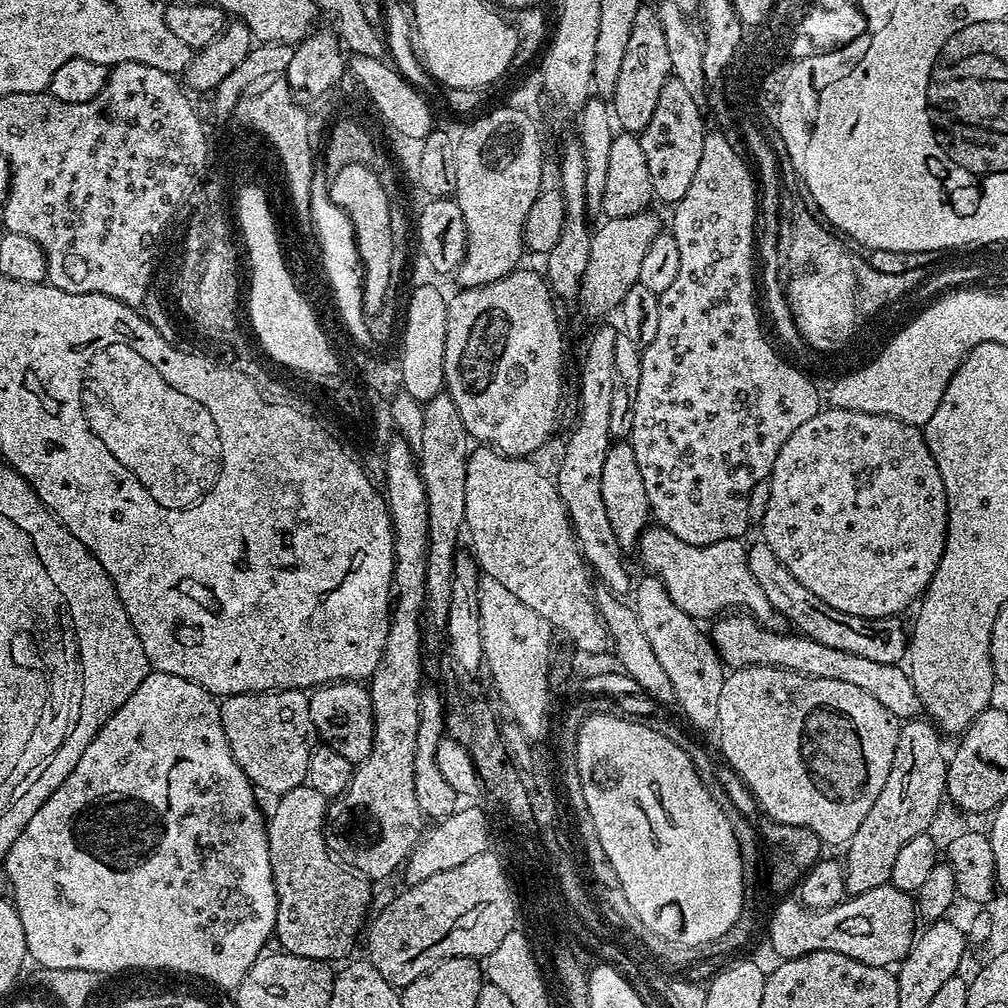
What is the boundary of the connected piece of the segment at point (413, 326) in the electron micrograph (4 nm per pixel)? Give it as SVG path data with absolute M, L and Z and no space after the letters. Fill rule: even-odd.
M420 284L408 296L408 309L403 309L404 337L400 340L398 357L402 362L403 389L414 399L426 402L445 391L446 314L448 300L432 284Z

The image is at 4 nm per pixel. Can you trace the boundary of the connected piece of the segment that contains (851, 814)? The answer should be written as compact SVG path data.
M750 666L749 668L737 668L729 671L724 677L722 695L718 702L718 722L716 728L720 732L720 752L724 760L744 779L746 787L752 791L754 799L760 803L763 815L769 820L777 820L790 826L806 826L806 830L814 830L818 838L825 845L847 845L848 841L858 834L858 826L866 814L870 814L870 806L874 806L878 794L882 794L882 786L886 786L886 778L890 778L890 766L894 762L894 750L898 746L898 734L900 733L901 721L896 719L878 698L866 694L859 686L853 686L846 682L837 682L834 678L814 678L803 676L797 672L791 672L785 668L774 666Z

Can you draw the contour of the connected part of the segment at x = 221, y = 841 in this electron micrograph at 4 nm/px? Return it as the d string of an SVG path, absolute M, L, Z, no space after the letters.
M155 670L114 710L109 720L101 724L98 734L82 750L78 766L42 802L38 814L26 822L26 830L18 834L14 846L2 857L2 866L8 875L10 903L22 922L22 934L26 934L28 956L40 968L54 970L90 970L103 972L124 972L127 968L173 968L176 972L189 972L201 976L220 988L234 990L246 978L250 966L265 951L276 931L276 891L270 866L270 846L268 845L268 825L265 813L260 813L256 801L257 789L248 781L242 766L234 762L230 754L230 744L226 742L226 732L222 730L220 705L198 682L186 682L174 674L162 674Z

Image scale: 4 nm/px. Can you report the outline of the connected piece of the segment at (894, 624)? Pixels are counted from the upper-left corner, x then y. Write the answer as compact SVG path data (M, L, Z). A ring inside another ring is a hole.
M757 542L748 548L748 561L750 574L754 574L758 586L766 598L770 598L770 606L774 606L777 613L799 635L809 636L814 642L822 642L822 646L830 646L834 650L846 650L846 654L862 654L862 658L871 658L873 662L886 662L887 664L900 664L907 657L909 633L899 623L895 616L882 618L858 618L854 614L842 614L842 610L834 610L834 606L826 606L822 598L817 598L811 590L806 590L782 562L770 550L770 546Z

